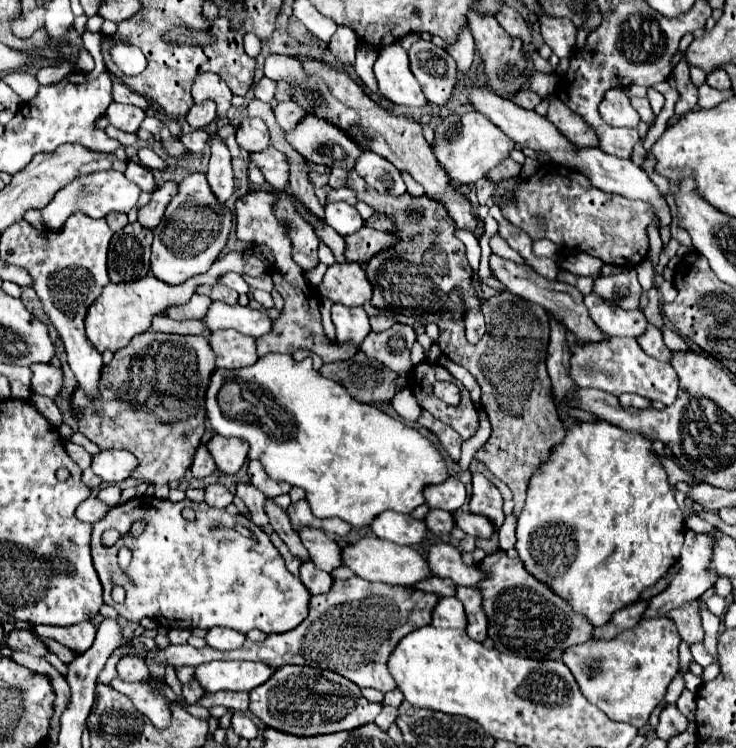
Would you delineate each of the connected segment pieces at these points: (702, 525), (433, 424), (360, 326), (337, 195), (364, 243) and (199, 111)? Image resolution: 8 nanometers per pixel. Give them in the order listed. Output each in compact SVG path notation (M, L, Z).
M697 515L695 517L687 517L685 525L687 525L687 529L691 529L695 533L709 533L709 531L713 531L713 527L705 519L701 519Z
M421 411L421 417L419 417L419 425L421 427L427 427L429 431L433 431L441 445L445 447L445 451L457 461L459 459L459 453L461 453L461 437L457 431L453 431L449 425L441 423L439 419L435 419L429 411Z
M335 303L331 307L331 319L333 319L333 325L337 327L339 343L343 343L343 341L361 343L371 331L369 317L363 307L343 307L343 305Z
M343 187L343 189L331 189L327 201L345 201L349 205L355 205L357 203L357 197L355 197L355 191Z
M361 227L357 233L345 237L345 259L355 261L355 263L367 263L381 251L393 247L397 243L397 235L393 233L383 233L371 227Z
M211 99L203 101L203 103L197 103L191 107L191 111L187 113L185 121L193 127L193 129L201 129L201 127L207 127L217 115L217 107L215 103L211 103Z

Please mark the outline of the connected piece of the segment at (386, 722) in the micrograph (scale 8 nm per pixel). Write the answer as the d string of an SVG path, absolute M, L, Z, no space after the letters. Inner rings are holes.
M385 707L381 713L379 713L379 717L375 719L375 723L379 723L383 729L387 729L395 719L397 719L397 709L393 709L393 707Z

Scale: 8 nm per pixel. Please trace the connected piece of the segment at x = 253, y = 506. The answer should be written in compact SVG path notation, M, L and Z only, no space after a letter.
M237 483L237 495L249 507L249 511L253 515L253 523L257 523L257 525L267 525L269 523L269 519L263 511L263 503L265 503L267 497L259 489L251 487L251 483Z

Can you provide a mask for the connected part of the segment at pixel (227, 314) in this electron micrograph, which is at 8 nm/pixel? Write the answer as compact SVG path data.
M211 303L203 323L209 327L209 331L217 329L235 329L243 335L251 335L259 339L261 335L271 333L271 319L267 313L251 307L241 305L225 305L225 303Z

